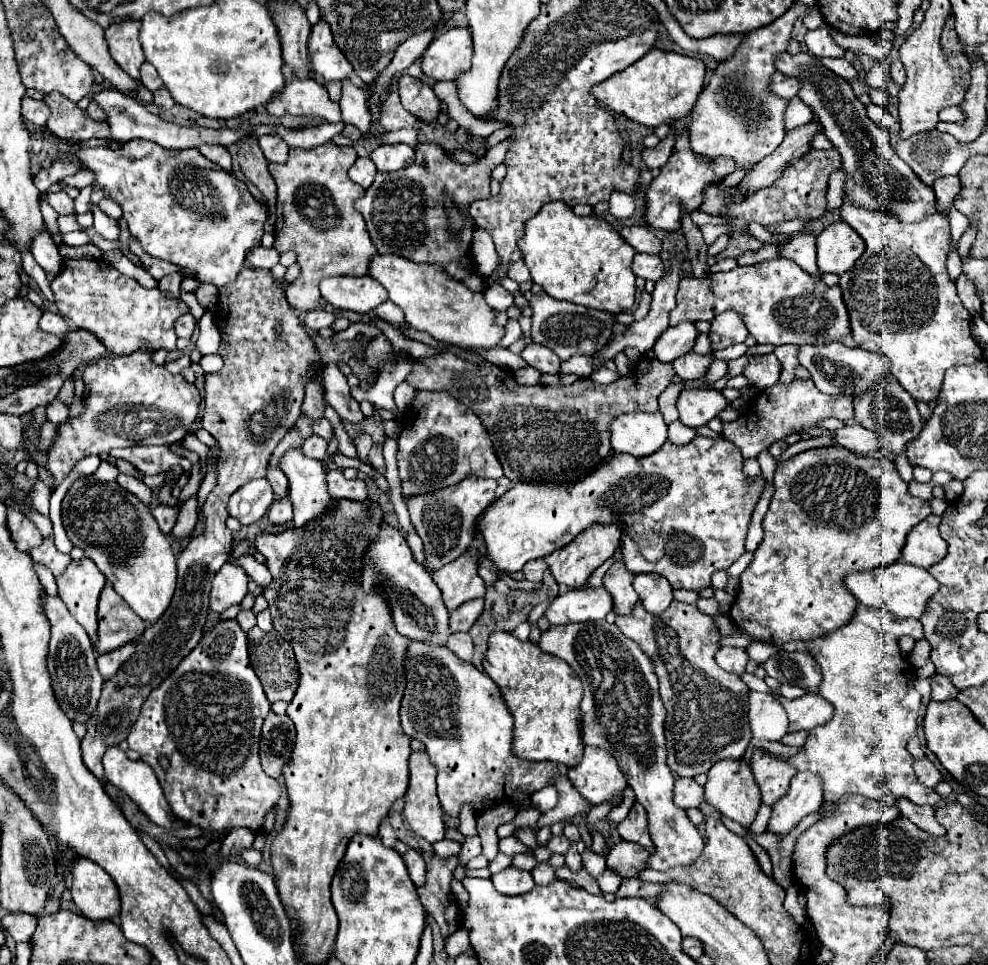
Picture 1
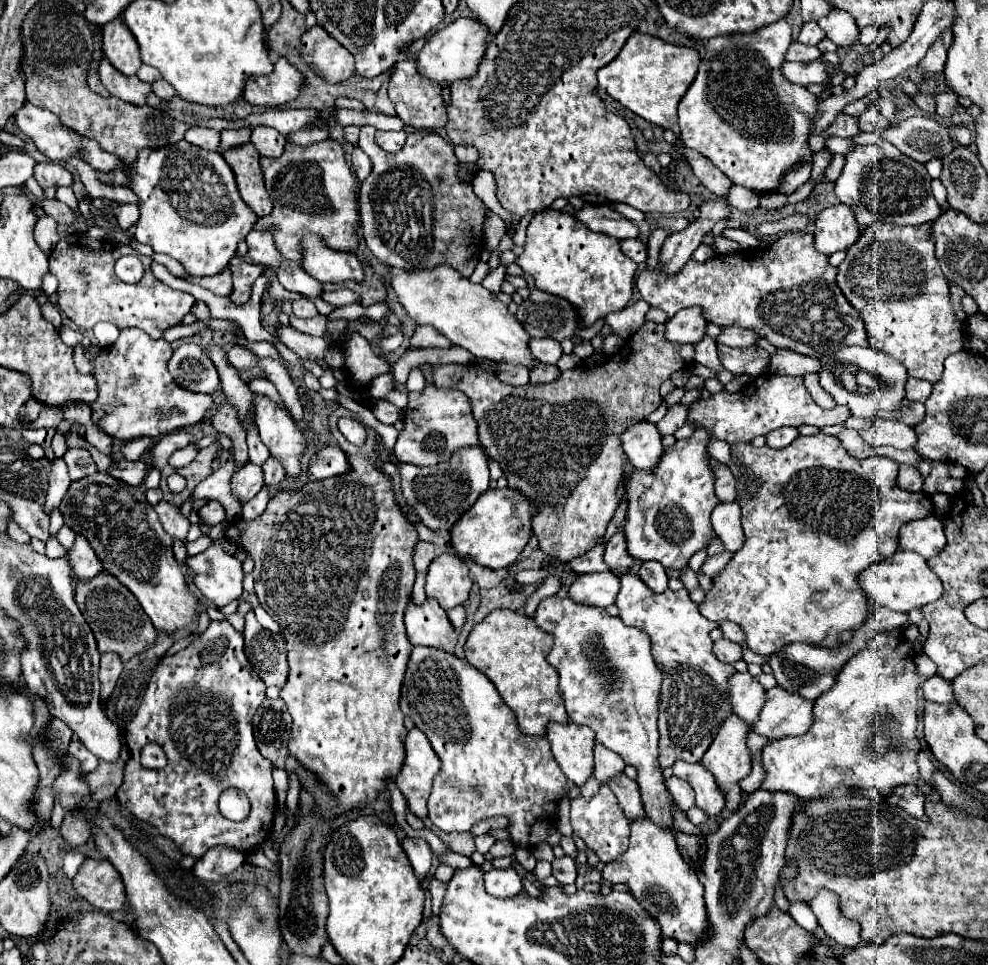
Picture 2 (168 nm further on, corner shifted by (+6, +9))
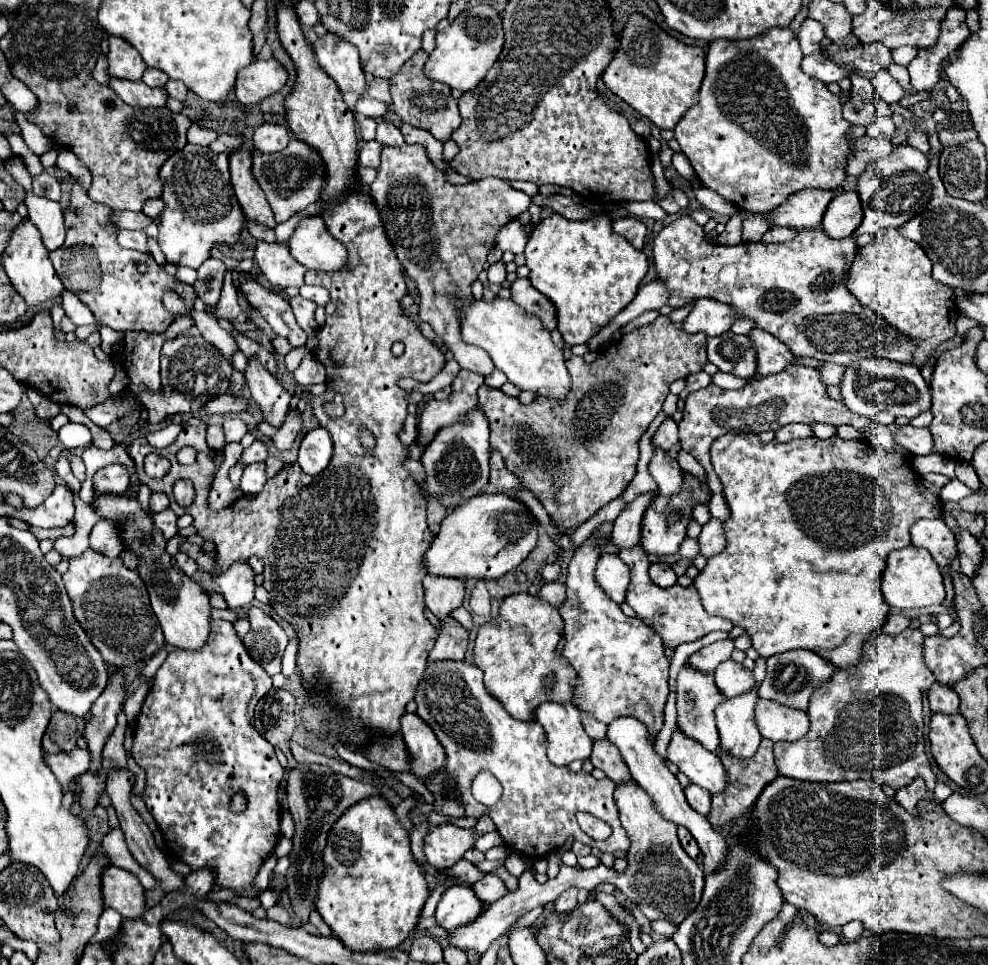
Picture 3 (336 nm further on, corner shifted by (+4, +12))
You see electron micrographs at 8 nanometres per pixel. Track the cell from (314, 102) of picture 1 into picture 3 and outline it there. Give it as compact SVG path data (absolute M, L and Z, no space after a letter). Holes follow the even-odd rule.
M255 60L245 70L239 70L239 74L237 74L237 84L235 84L237 100L241 104L257 104L257 102L269 98L271 94L283 90L283 86L287 84L287 78L289 78L287 70L283 68L281 62L277 62L277 60Z

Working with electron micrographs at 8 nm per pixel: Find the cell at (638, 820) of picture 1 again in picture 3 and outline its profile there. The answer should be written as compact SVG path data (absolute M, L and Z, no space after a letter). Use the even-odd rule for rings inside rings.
M593 742L593 754L591 754L591 764L607 774L609 780L615 784L629 782L629 770L625 766L625 760L621 758L619 750L611 742Z

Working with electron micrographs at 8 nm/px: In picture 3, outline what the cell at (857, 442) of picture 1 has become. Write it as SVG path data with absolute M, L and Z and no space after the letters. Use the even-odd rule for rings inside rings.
M899 426L895 432L895 442L909 450L911 454L933 454L933 438L929 428L915 428L915 426Z

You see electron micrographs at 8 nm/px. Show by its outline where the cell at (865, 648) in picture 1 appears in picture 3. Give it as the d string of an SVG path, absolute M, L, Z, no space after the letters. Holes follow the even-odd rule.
M903 630L897 636L879 634L865 642L863 656L859 664L835 670L833 678L821 684L809 702L807 716L811 720L809 732L797 742L777 742L775 744L775 764L779 774L793 780L809 782L841 782L841 780L875 780L879 784L889 784L899 790L907 786L913 778L921 776L927 790L935 788L935 774L929 766L923 740L923 692L935 682L933 672L925 670L923 658L923 632Z

